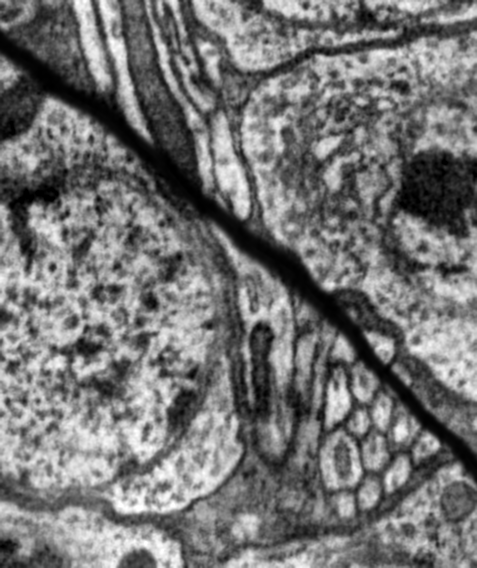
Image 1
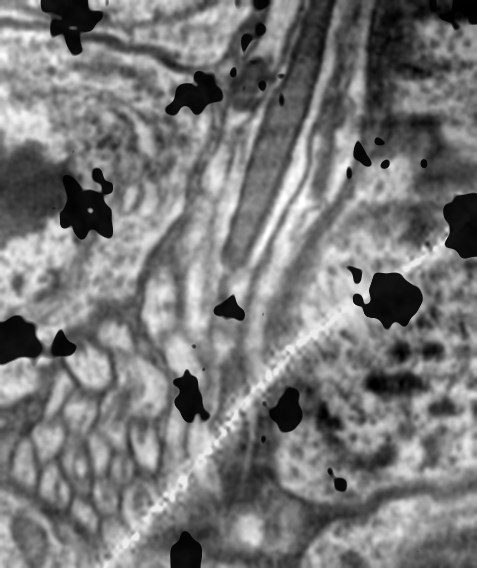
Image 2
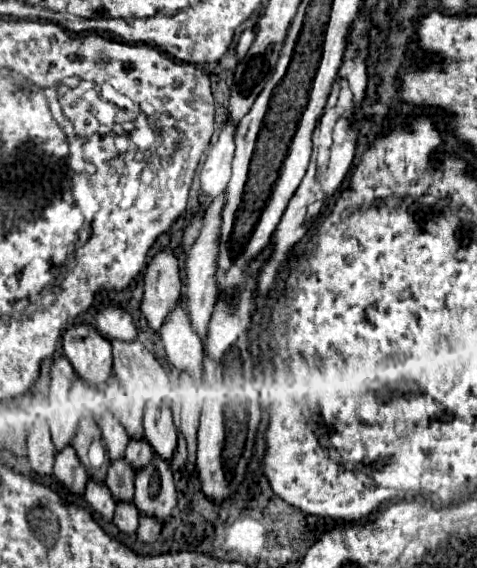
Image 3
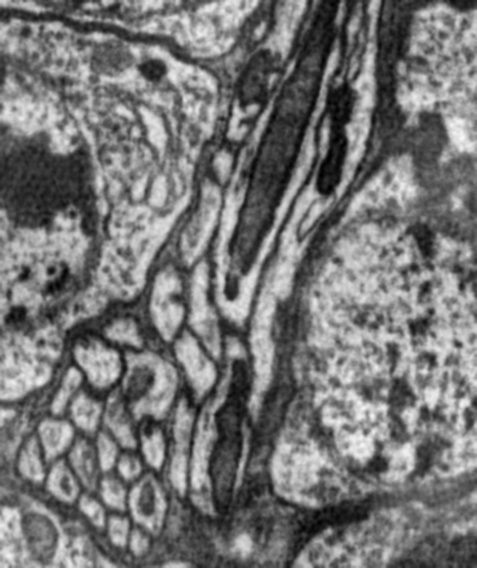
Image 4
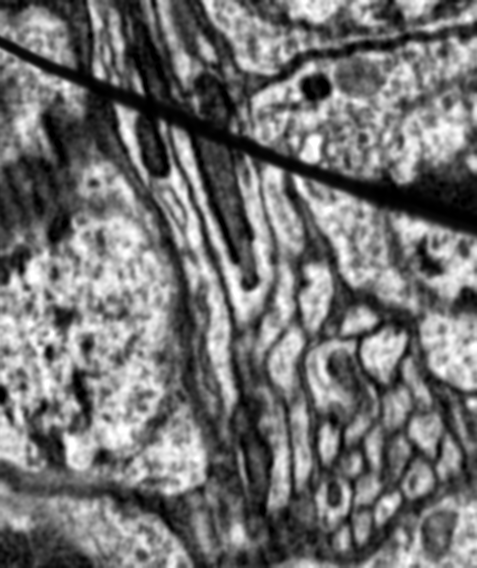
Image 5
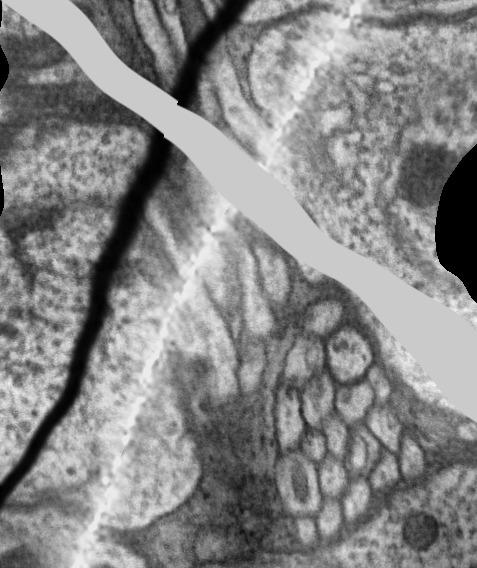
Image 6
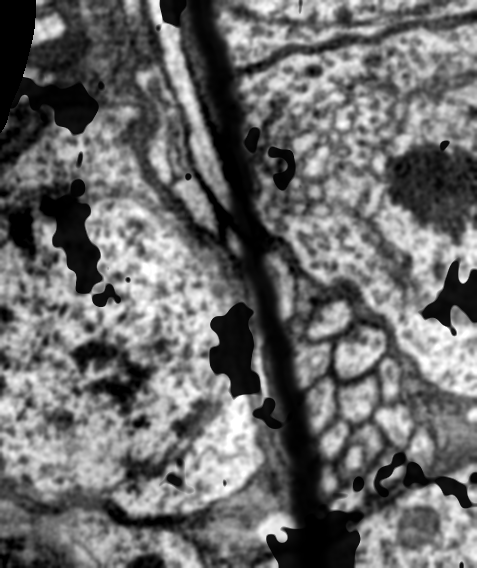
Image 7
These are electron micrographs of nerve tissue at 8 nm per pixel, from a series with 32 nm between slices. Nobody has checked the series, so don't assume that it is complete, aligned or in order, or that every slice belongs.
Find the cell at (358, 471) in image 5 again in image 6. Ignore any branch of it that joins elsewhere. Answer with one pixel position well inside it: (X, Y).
(314, 445)

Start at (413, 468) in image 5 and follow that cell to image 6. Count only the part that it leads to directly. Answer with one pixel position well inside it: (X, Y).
(385, 473)

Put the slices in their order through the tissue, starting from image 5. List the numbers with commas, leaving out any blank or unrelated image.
5, 4, 2, 3, 7, 1, 6

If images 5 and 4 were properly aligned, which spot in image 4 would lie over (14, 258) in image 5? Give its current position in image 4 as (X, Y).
(468, 273)

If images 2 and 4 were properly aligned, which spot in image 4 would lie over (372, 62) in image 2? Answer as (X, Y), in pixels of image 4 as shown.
(380, 54)

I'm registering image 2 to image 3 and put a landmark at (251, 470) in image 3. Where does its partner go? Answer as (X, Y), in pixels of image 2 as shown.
(252, 463)

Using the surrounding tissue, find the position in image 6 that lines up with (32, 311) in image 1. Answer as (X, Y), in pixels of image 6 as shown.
(38, 328)

